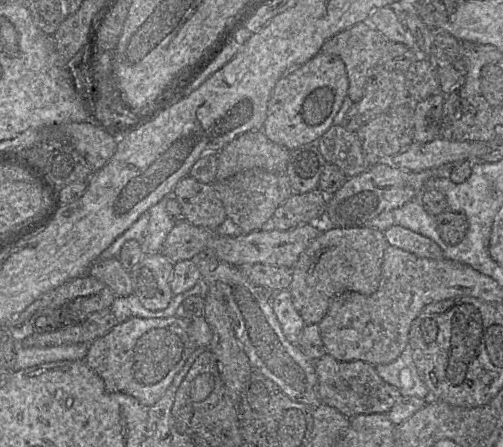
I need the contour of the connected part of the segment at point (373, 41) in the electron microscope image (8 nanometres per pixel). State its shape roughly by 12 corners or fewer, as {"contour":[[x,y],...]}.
{"contour":[[368,21],[326,40],[339,57],[347,98],[359,101],[389,42]]}

